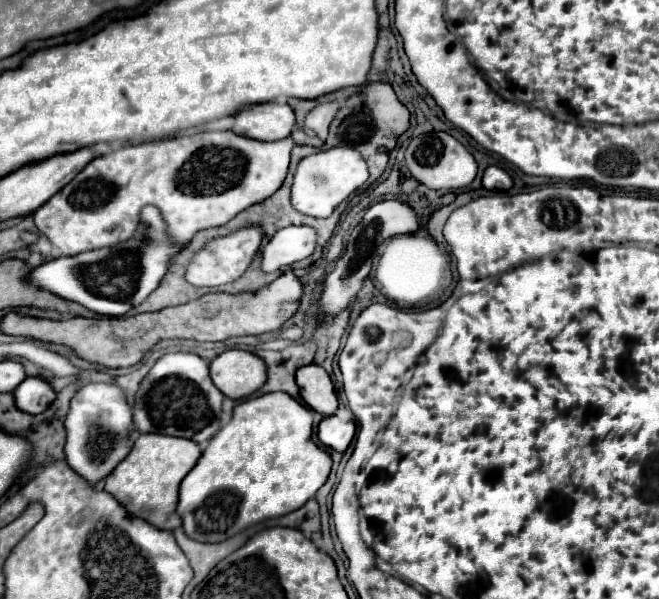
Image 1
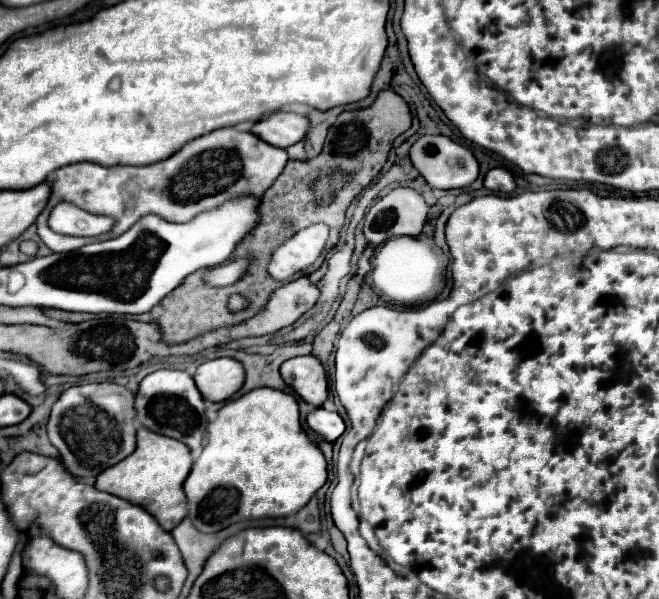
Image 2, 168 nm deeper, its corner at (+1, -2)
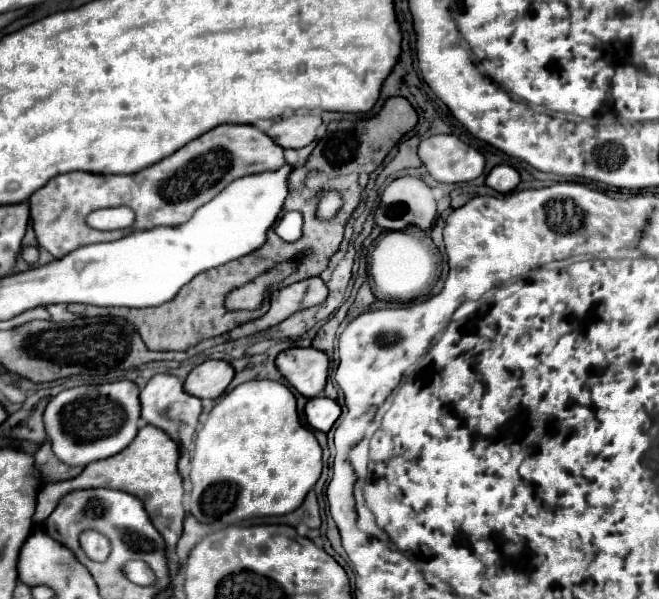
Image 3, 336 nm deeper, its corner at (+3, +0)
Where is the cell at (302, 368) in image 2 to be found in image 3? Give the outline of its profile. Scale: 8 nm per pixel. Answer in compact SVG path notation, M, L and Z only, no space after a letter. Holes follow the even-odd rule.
M311 346L287 348L275 358L275 364L287 382L305 398L313 398L323 392L329 370L329 358L323 350L315 350Z

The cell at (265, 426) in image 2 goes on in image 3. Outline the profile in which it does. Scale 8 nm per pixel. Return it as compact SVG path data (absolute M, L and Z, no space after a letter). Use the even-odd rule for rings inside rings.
M251 380L221 396L197 434L191 458L193 492L189 512L203 524L225 526L255 516L281 516L297 510L321 476L321 446L311 430L301 426L295 396L275 380Z

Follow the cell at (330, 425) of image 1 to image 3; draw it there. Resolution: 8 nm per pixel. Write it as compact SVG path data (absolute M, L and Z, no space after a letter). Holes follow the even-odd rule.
M315 396L315 398L311 398L311 400L307 402L305 414L307 414L309 424L311 424L315 430L329 432L329 428L333 426L333 422L335 422L335 420L339 418L339 414L341 414L341 408L339 408L339 404L337 404L333 398Z

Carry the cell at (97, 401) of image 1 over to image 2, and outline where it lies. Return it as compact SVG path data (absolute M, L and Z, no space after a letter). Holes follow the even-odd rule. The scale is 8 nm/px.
M113 382L73 386L61 394L53 404L47 430L53 446L59 448L61 460L73 476L95 478L107 466L117 464L135 452L137 424L133 402L133 394L125 386Z

